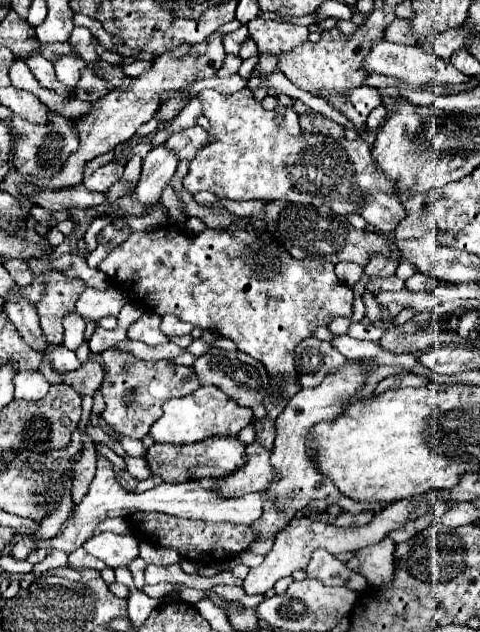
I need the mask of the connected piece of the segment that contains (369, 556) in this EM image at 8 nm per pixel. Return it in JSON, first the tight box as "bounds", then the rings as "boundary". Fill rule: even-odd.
{"bounds":[352,538,394,588],"boundary":[[[384,538],[374,546],[366,546],[354,552],[352,570],[366,576],[372,588],[386,586],[392,580],[392,566],[394,566],[394,542]]]}

